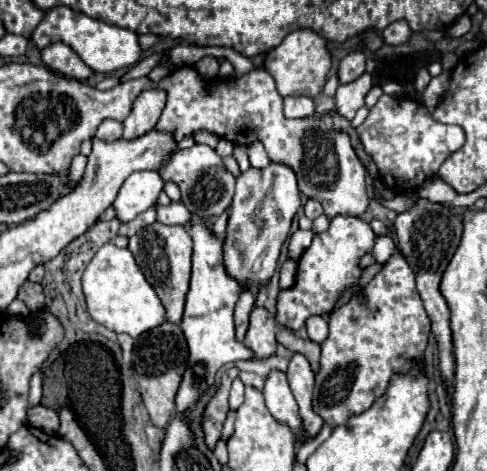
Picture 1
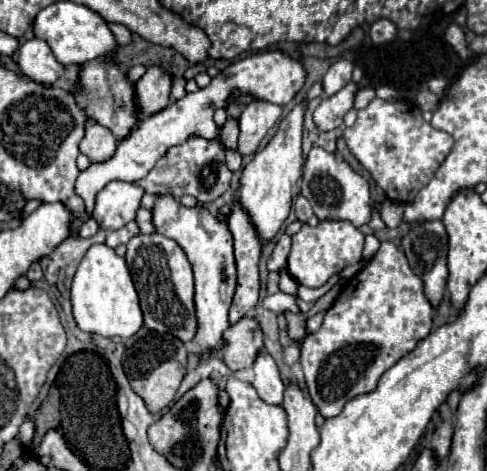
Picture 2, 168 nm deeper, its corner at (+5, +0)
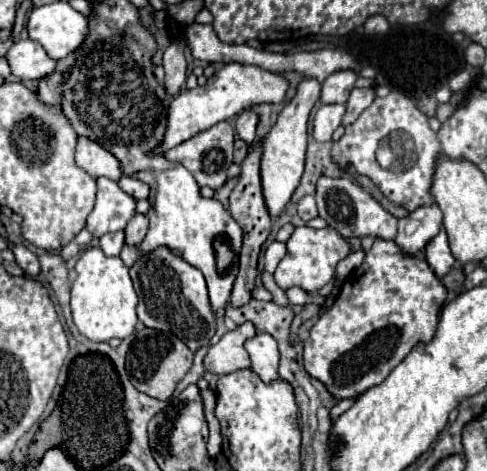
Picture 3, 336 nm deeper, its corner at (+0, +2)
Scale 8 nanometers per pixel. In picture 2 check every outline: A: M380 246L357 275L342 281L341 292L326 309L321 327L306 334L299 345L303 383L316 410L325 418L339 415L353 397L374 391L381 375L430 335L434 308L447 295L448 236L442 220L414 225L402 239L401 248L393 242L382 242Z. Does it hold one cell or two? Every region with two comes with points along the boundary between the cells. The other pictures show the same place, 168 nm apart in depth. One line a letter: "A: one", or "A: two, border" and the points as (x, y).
A: two, border (401, 247), (410, 268), (423, 283), (426, 299), (434, 307)

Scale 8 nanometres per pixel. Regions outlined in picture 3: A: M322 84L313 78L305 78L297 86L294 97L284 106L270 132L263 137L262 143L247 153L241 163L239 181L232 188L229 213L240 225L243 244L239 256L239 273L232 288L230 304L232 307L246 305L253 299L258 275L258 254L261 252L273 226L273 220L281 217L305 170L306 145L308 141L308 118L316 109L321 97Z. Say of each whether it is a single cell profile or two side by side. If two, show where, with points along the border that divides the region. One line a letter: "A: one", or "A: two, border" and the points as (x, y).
A: two, border (261, 143), (259, 160), (260, 186), (267, 213), (272, 220)

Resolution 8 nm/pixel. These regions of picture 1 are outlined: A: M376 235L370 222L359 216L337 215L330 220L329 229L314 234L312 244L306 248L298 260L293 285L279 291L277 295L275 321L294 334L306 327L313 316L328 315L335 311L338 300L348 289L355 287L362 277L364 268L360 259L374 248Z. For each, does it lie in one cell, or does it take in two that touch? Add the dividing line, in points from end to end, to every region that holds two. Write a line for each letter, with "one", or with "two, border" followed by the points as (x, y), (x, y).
A: one

